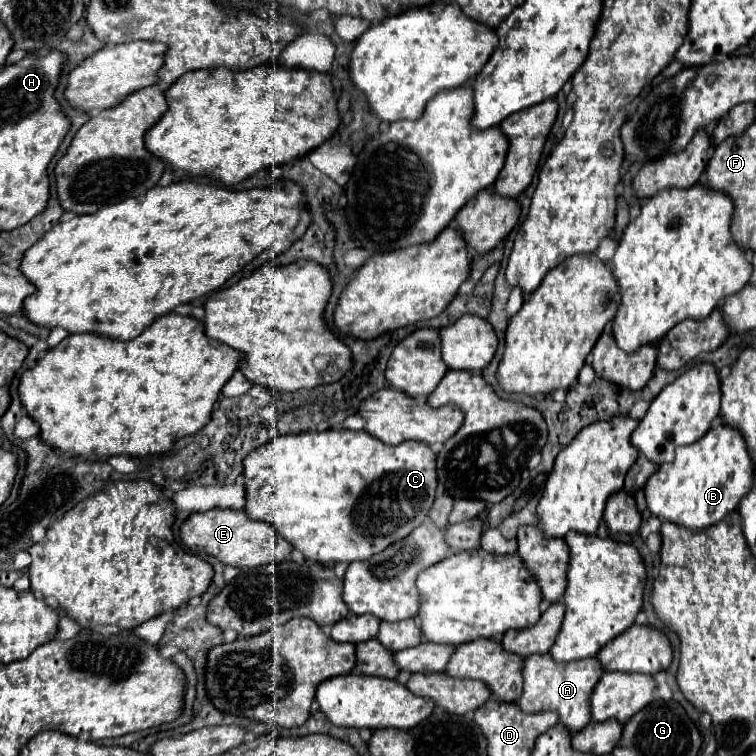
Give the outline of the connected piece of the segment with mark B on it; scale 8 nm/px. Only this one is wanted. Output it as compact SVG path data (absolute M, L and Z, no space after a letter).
M718 424L694 444L680 446L676 450L676 460L662 464L650 476L644 486L646 504L650 514L662 522L672 522L694 532L706 530L740 504L752 486L752 476L752 460L748 460L748 452L744 452L740 432L732 432L732 428Z

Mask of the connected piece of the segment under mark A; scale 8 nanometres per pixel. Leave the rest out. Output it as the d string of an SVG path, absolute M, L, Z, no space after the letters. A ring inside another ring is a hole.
M548 654L544 656L530 656L524 660L522 668L524 676L524 688L522 696L518 698L518 706L526 714L538 714L542 712L556 712L560 716L560 724L570 730L570 734L582 730L588 720L588 692L596 686L596 680L600 680L600 664L596 664L596 658L592 660L580 660L580 664L568 664L568 668L560 668L560 664L552 664L548 660Z

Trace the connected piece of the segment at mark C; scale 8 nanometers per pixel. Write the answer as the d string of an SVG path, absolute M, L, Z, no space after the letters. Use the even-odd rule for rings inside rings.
M324 430L324 432L304 432L304 434L288 434L278 436L272 442L264 444L264 448L258 448L256 452L248 454L244 460L244 488L246 488L246 506L244 512L250 520L264 520L270 522L276 532L288 540L296 550L304 554L304 558L332 566L338 562L356 562L356 560L368 560L374 554L380 554L388 546L392 546L398 540L404 540L412 530L416 530L424 520L432 506L434 494L436 494L436 454L420 442L404 442L398 446L386 446L378 440L372 440L364 430L352 432L352 430Z

